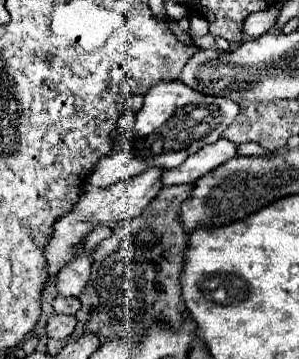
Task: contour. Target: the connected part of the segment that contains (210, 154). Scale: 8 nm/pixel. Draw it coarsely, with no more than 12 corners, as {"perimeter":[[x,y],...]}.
{"perimeter":[[235,143],[215,145],[187,157],[179,167],[163,171],[163,185],[195,183],[237,157]]}

